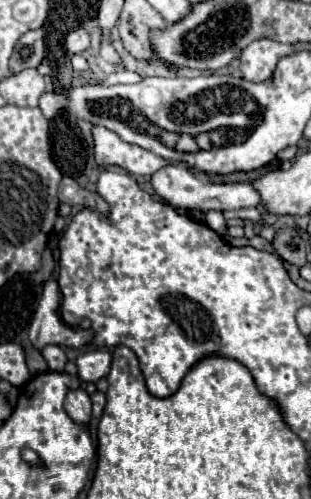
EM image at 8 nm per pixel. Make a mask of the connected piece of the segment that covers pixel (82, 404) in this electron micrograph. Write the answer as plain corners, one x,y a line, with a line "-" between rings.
72,390
72,392
68,392
64,408
66,408
68,416
74,422
80,422
80,424
88,424
90,422
92,406
90,406
90,396
86,394
86,390

